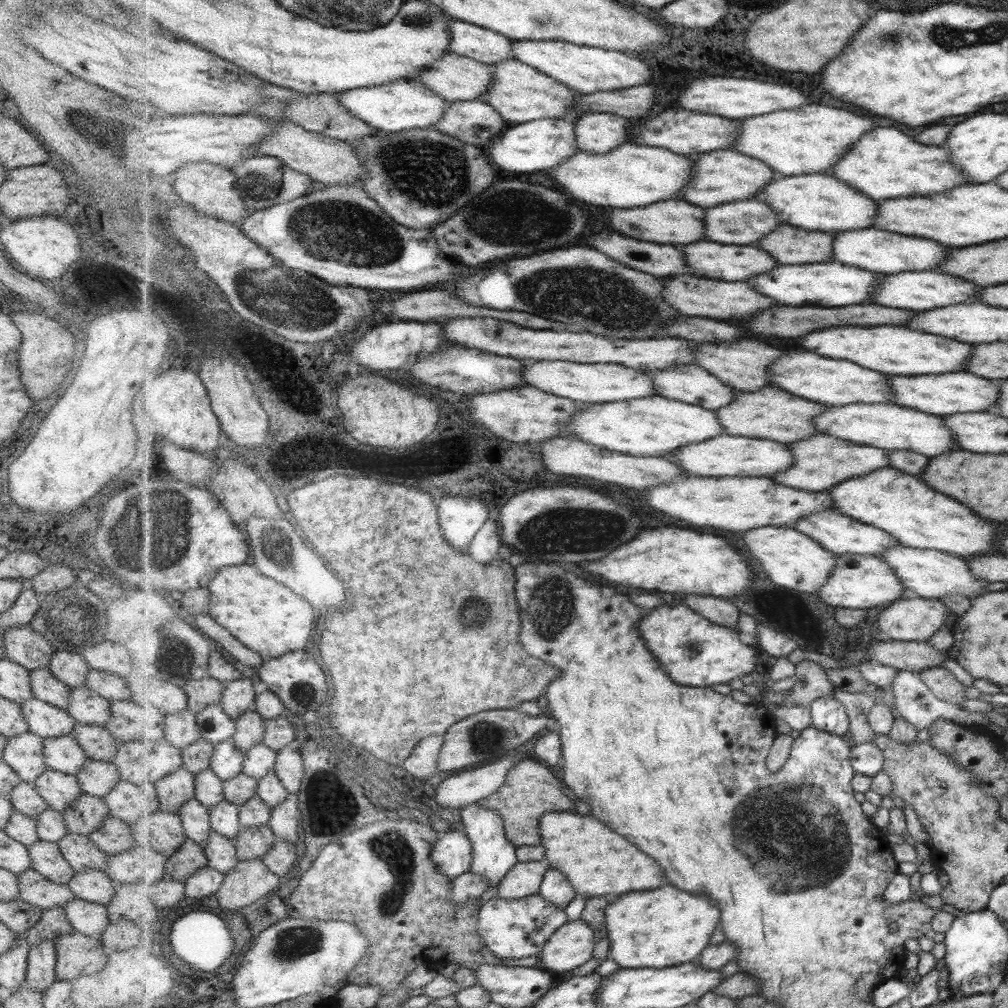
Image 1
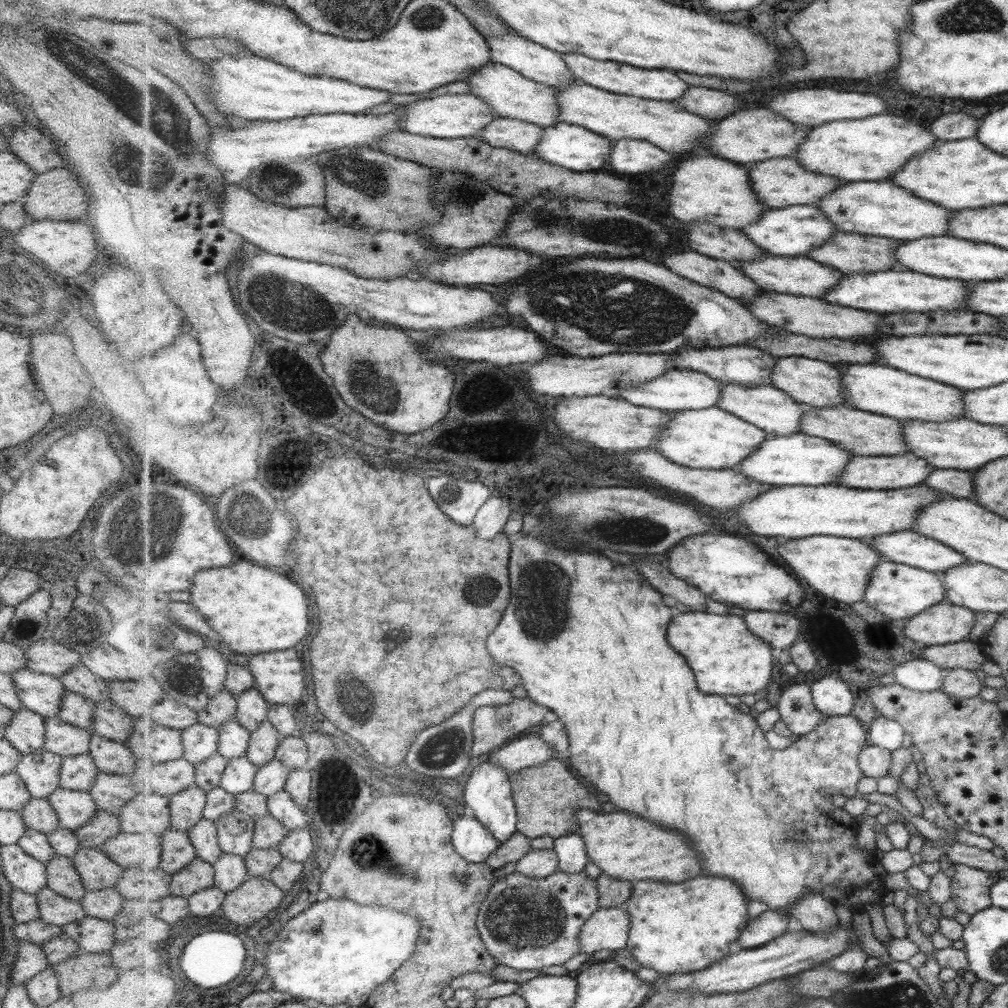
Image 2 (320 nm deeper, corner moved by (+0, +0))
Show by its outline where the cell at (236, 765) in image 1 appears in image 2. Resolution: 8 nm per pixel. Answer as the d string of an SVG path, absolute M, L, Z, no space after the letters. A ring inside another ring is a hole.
M248 757L234 758L229 761L229 766L221 779L220 787L234 795L254 790L259 769Z

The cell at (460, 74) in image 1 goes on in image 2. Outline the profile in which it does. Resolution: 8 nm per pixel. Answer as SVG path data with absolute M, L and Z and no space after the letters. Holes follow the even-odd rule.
M495 63L485 66L467 78L470 92L484 98L503 118L516 118L549 128L560 123L561 105L552 87L534 82L513 67Z

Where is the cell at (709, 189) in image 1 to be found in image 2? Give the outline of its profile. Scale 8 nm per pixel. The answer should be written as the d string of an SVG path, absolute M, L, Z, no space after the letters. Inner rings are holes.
M795 156L772 158L769 161L744 167L750 173L752 185L760 196L760 201L765 203L769 209L785 208L797 204L817 205L828 194L836 192L842 183L845 183L840 178L807 170L805 166L801 166L801 162L797 162Z

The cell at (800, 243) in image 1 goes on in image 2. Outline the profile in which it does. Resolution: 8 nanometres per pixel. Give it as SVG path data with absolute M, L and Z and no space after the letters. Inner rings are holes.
M838 231L832 240L820 246L820 248L812 250L808 257L821 264L832 266L846 275L869 274L870 272L883 272L884 270L900 268L897 251L902 244L904 244L904 241L892 238Z

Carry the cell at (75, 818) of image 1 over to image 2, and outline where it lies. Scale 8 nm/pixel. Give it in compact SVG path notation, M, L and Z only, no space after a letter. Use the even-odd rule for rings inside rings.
M96 809L85 825L74 831L80 846L85 848L100 848L108 838L119 832L118 816L99 809Z

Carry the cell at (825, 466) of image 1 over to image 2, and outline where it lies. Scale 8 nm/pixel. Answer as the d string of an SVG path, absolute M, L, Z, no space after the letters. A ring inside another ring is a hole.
M909 451L897 456L854 455L848 469L837 484L863 490L897 490L925 484L936 468L927 460Z

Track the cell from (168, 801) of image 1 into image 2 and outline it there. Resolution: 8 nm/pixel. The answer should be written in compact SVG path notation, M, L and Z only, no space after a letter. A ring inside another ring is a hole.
M197 784L171 797L172 826L177 830L189 833L204 818L208 805L208 793Z

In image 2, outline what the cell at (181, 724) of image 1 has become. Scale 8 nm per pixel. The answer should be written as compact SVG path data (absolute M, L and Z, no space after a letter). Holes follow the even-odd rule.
M199 722L184 730L183 742L184 759L198 765L220 752L220 730Z

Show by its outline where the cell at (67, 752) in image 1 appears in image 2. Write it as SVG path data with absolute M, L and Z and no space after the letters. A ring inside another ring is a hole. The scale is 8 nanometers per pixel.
M88 754L62 757L60 762L59 786L67 790L90 792L98 770Z

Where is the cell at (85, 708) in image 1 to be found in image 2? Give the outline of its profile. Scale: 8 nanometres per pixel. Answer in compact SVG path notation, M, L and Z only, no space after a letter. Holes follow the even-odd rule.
M109 700L96 702L91 734L125 743L132 733L134 717L125 714Z

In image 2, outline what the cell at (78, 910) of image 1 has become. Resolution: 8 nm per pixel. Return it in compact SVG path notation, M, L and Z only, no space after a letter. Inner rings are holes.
M87 915L63 925L62 932L74 940L81 951L87 953L108 953L115 941L114 926L111 921Z

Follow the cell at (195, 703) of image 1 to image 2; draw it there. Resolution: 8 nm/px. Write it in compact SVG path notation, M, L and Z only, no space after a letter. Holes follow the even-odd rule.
M224 689L210 700L205 709L198 710L198 713L201 724L219 729L226 722L236 720L238 716L237 696Z

